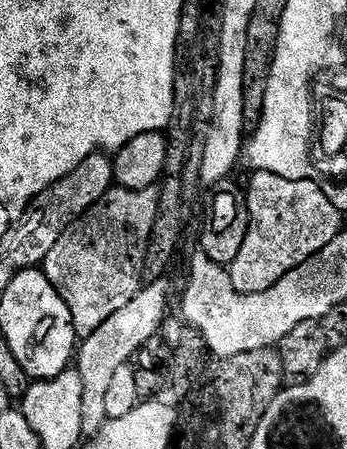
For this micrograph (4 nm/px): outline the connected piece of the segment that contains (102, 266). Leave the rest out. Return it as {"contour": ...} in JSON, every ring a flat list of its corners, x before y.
{"contour":[[114,186,61,235,55,246,51,246,51,254,47,254,43,271,63,302,67,302,67,310,71,310,71,322,78,337,84,338,99,330,99,326,103,326,111,314,123,310,123,306,127,306,127,302,131,302,131,298,135,298,135,294,143,287,141,267,149,235,155,226,158,193,156,187,127,190]]}

